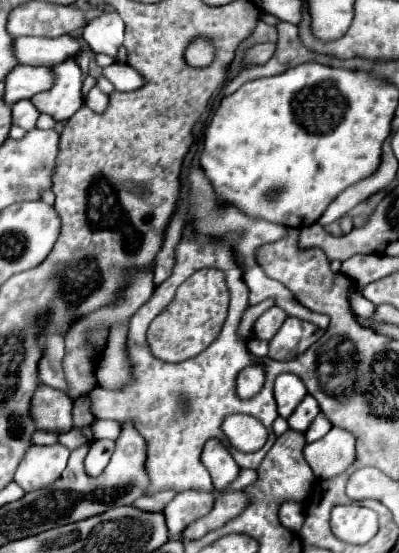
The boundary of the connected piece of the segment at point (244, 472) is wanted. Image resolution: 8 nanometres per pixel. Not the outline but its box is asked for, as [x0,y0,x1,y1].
[219,468,257,494]

